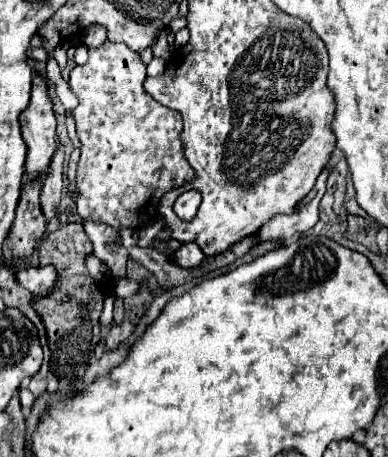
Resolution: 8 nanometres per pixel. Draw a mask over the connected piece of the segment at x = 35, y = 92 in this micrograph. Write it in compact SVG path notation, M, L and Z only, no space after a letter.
M35 72L29 106L19 116L23 140L27 144L25 178L41 176L47 170L57 148L57 138L55 138L57 120L47 90L49 90L47 80L39 72Z

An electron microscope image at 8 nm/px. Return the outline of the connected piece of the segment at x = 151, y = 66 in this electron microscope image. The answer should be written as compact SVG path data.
M154 57L152 61L147 65L147 75L156 77L161 74L166 70L168 66L168 62L159 57Z

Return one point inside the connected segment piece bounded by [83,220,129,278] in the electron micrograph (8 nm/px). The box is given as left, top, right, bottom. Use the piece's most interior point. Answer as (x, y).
(108, 248)

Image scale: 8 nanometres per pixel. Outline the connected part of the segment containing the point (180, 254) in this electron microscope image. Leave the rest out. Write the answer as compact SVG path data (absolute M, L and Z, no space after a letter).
M193 242L181 244L181 246L175 250L173 256L175 256L175 260L177 260L177 266L181 266L181 268L195 268L195 266L199 266L199 264L205 260L201 248L199 248L197 244L193 244Z

